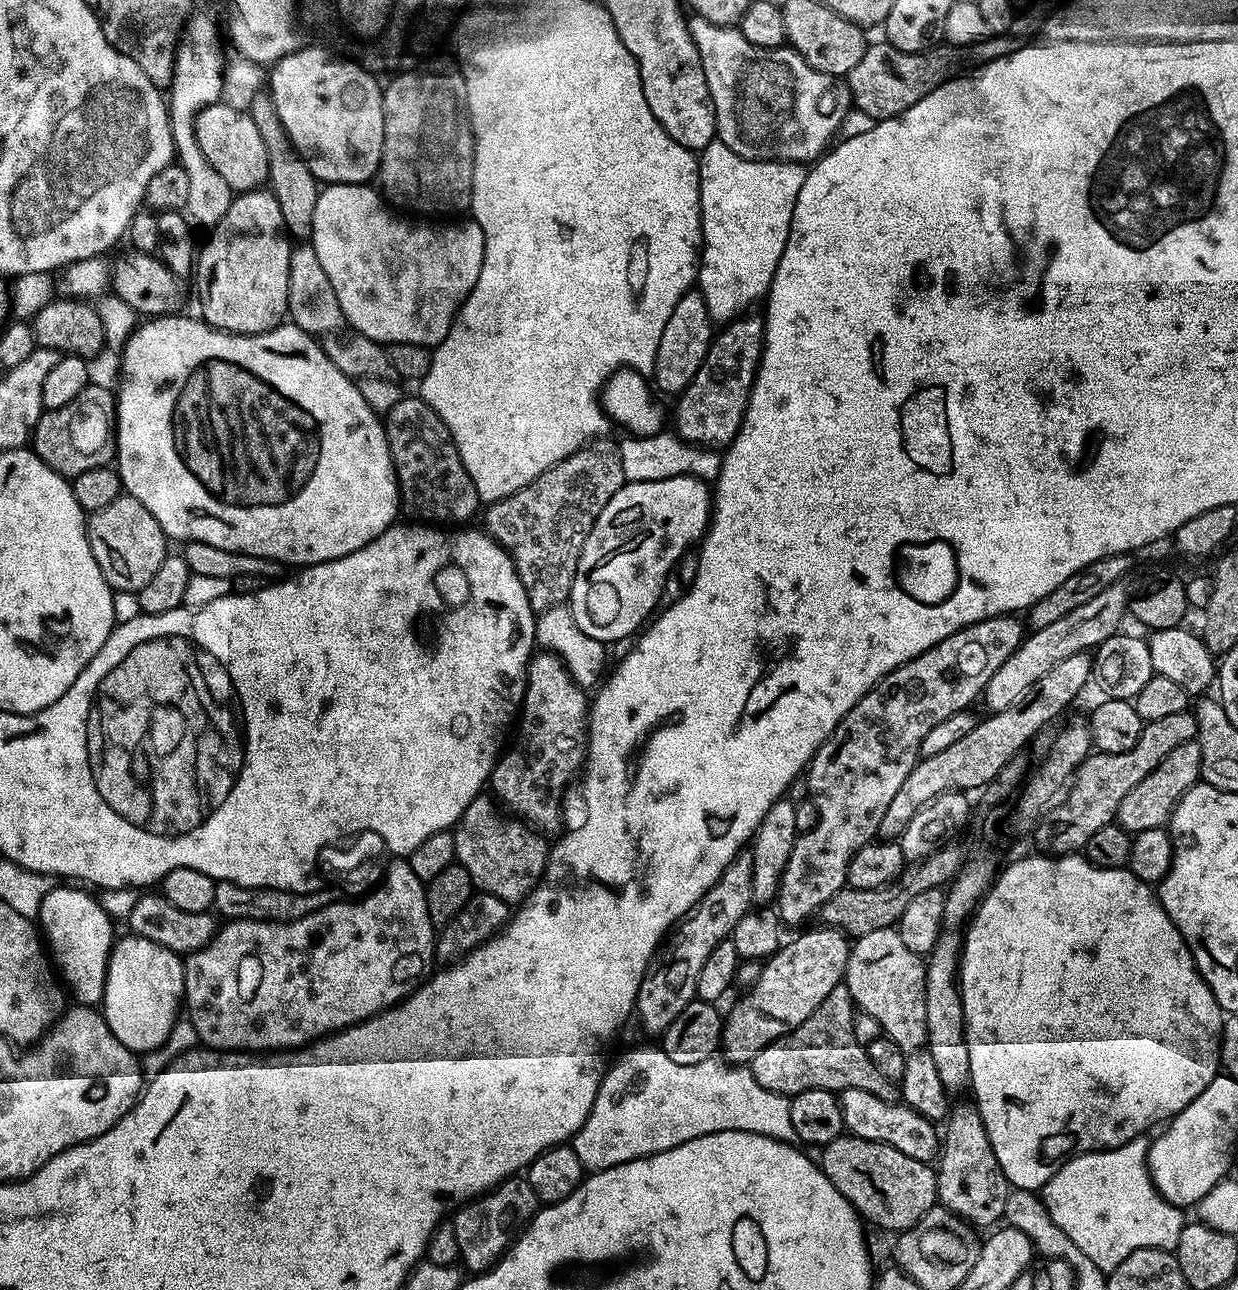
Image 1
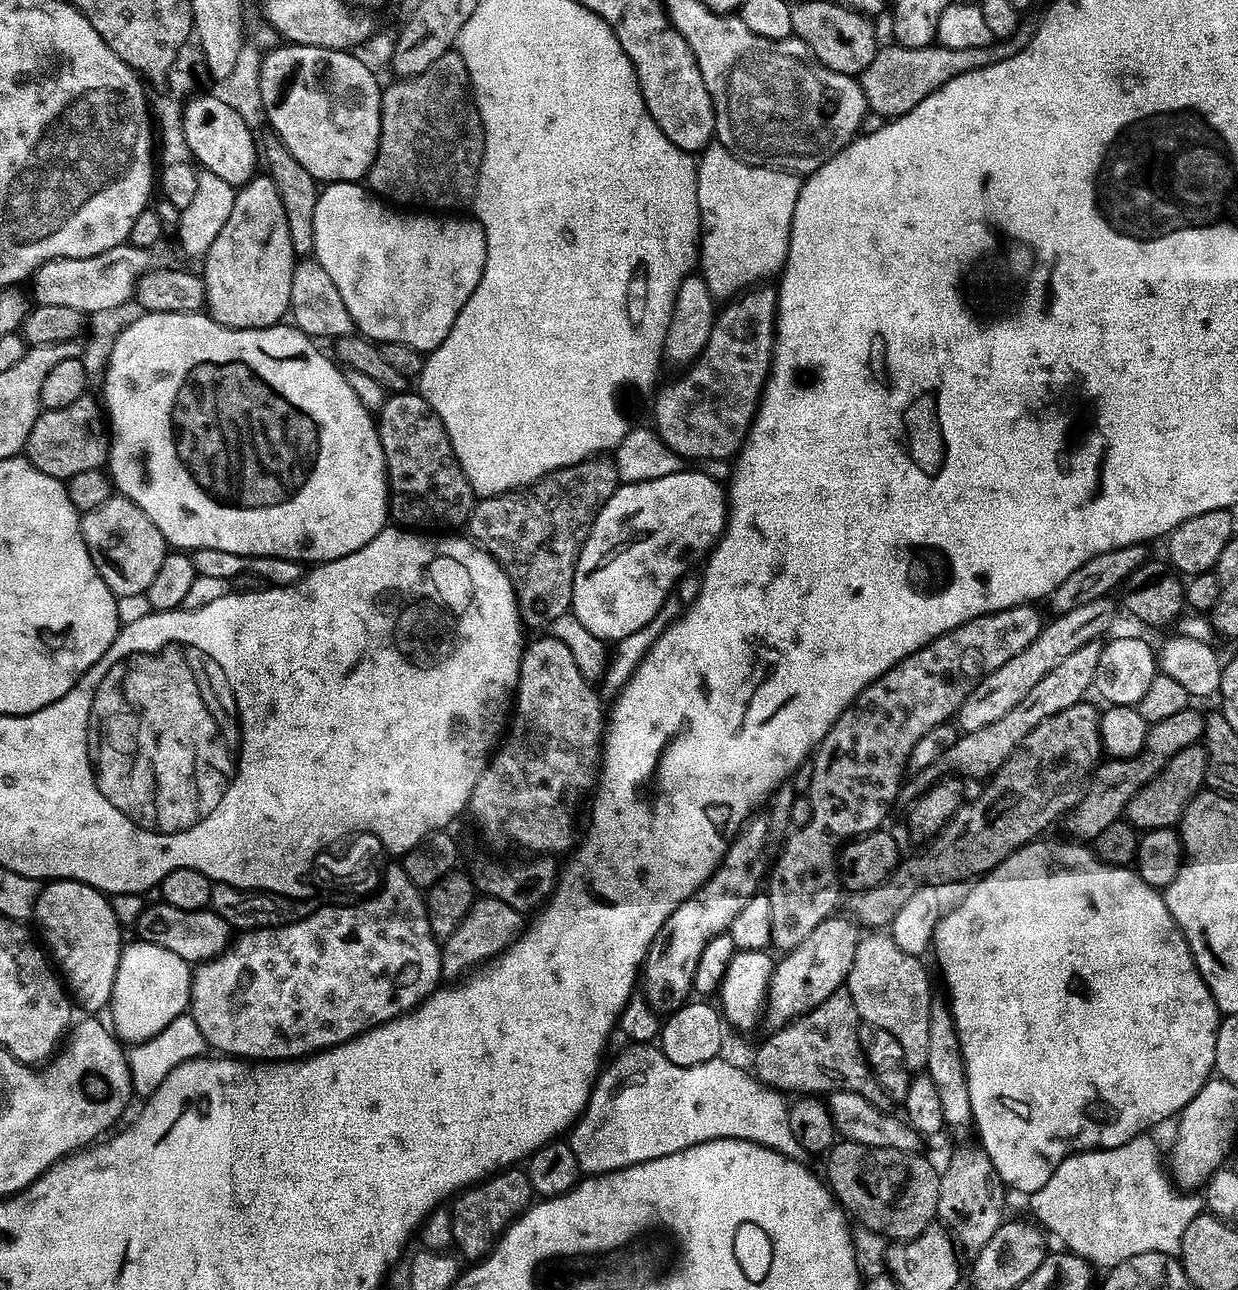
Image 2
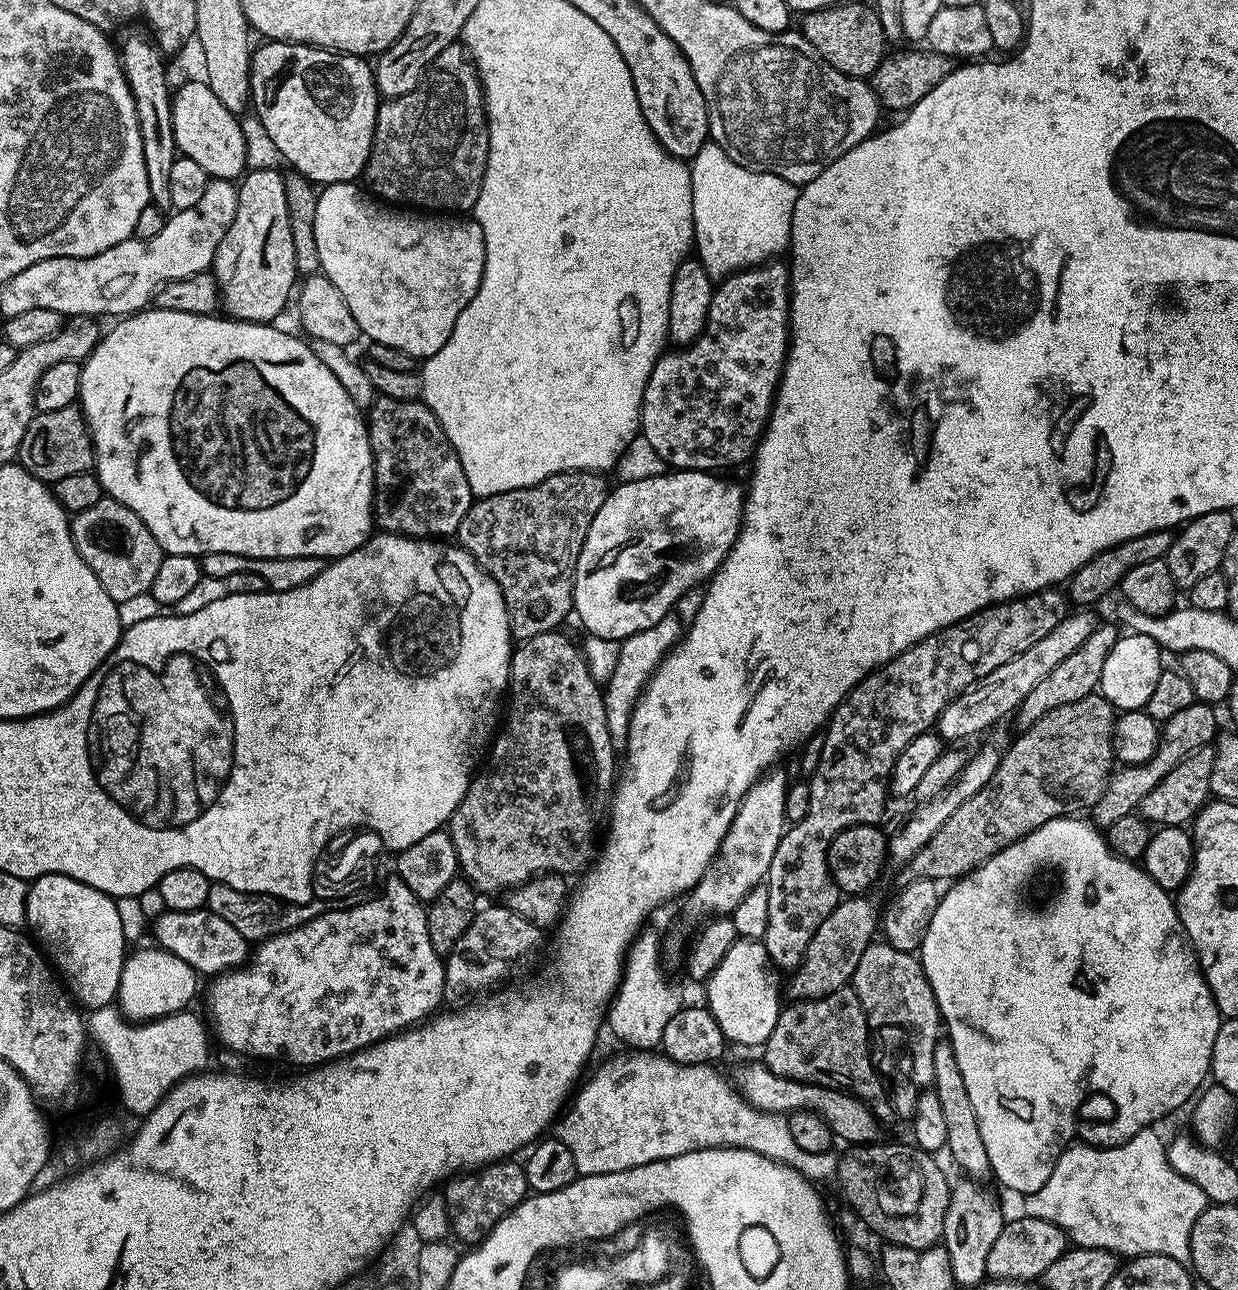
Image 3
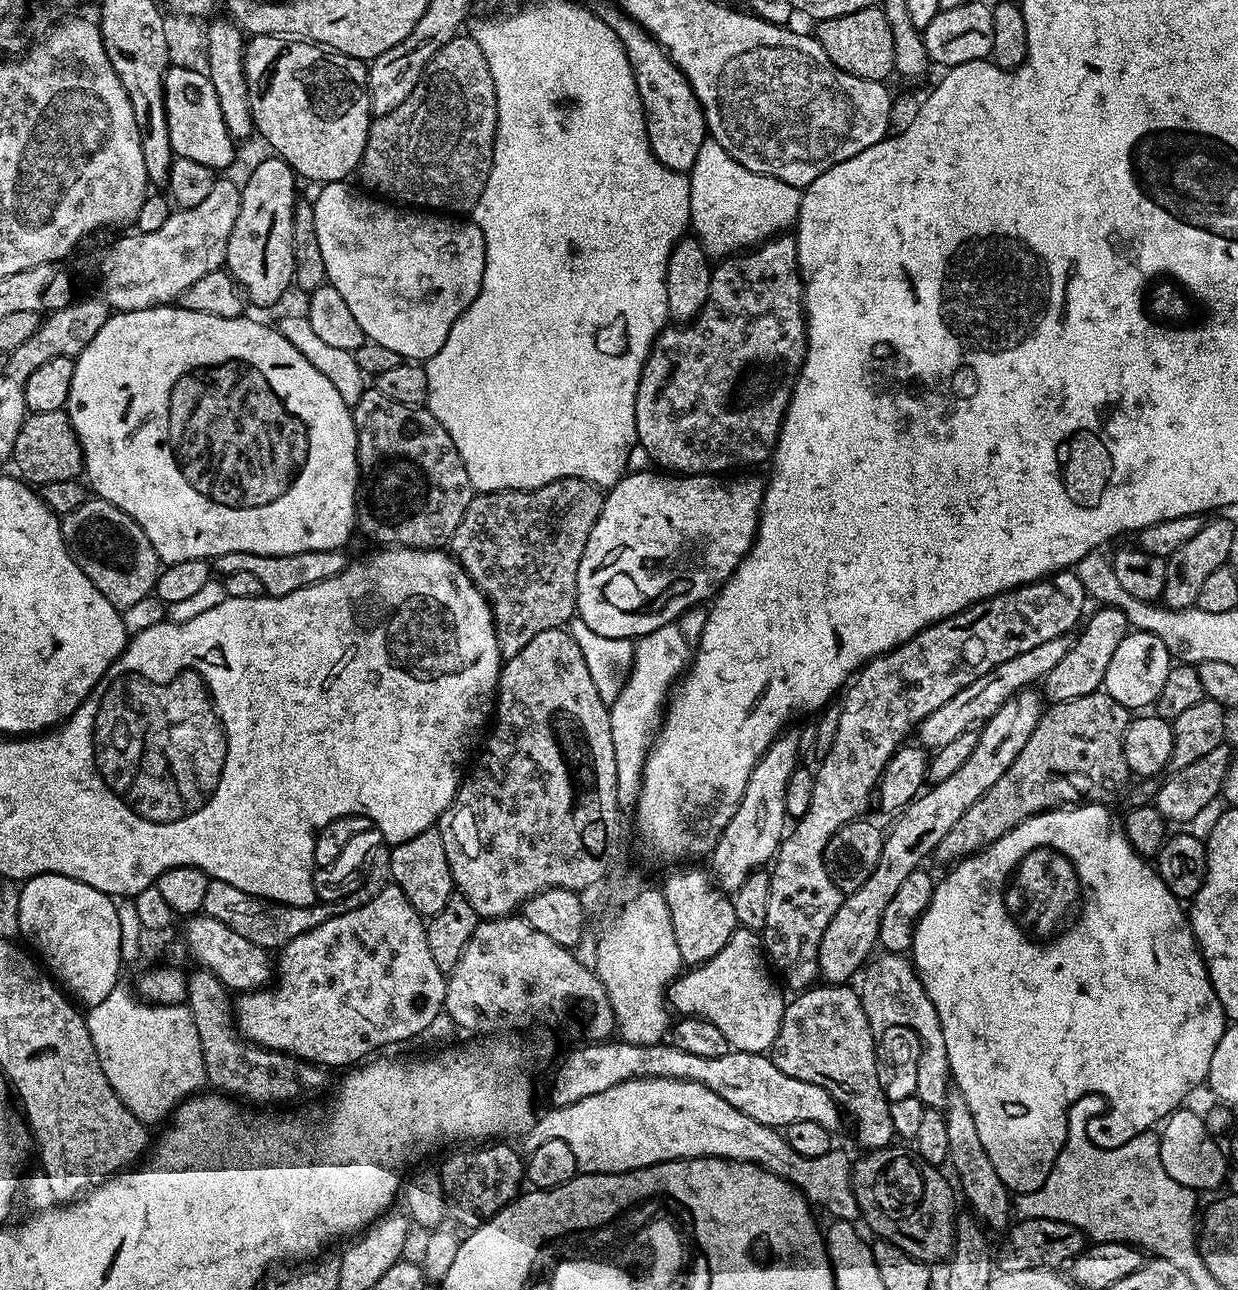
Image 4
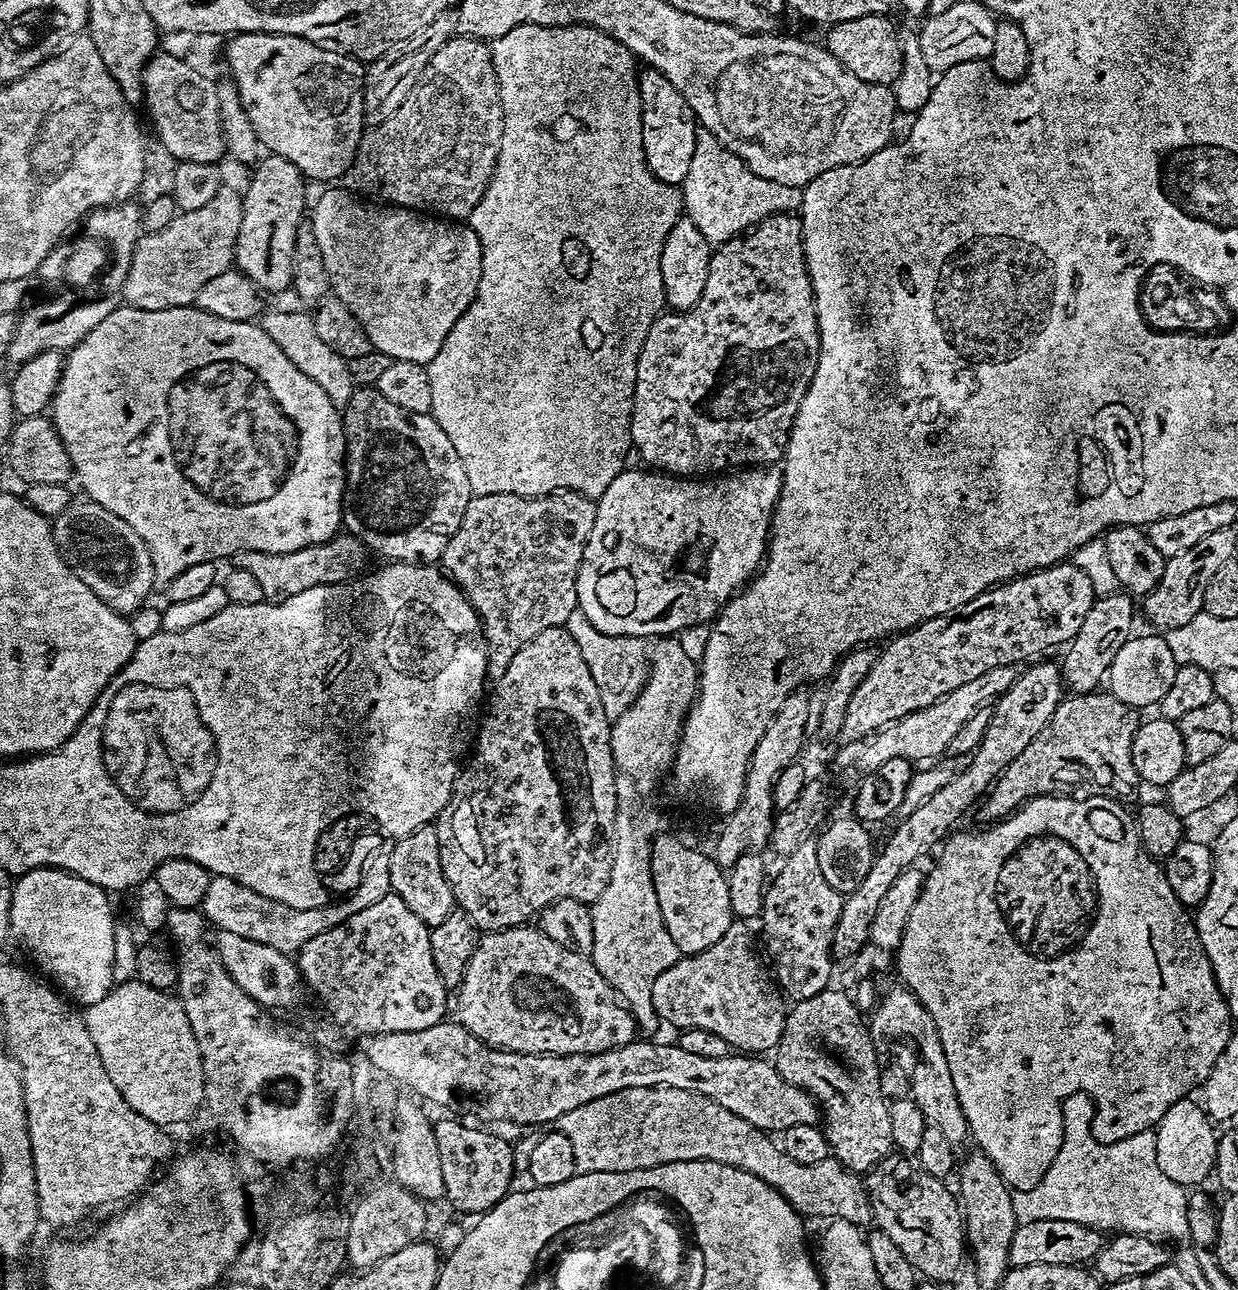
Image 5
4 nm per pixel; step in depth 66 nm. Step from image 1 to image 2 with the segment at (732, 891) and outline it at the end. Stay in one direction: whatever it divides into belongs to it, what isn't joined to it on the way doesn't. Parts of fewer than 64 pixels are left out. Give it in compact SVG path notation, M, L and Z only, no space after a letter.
M755 818L749 819L747 823L743 825L731 837L728 850L724 853L723 856L720 857L720 865L712 871L712 876L701 888L696 889L696 892L692 895L689 900L686 902L682 902L674 911L670 914L670 918L666 918L666 922L660 927L658 930L658 934L654 938L654 942L651 946L648 947L648 954L644 957L644 963L642 965L642 988L644 984L644 993L642 993L643 999L647 1001L648 1006L654 1011L656 1014L667 1014L669 1012L676 1011L677 1008L681 1008L684 1003L689 999L690 993L693 991L692 983L694 982L694 970L698 966L698 958L702 958L702 950L706 947L715 936L723 936L728 931L728 927L730 926L730 922L734 922L734 918L738 915L738 910L742 910L742 906L754 895L757 895L759 886L762 884L762 876L760 880L760 874L765 873L766 866L764 868L764 843L768 840L768 832L770 833L770 824L767 819L764 820L755 820Z

